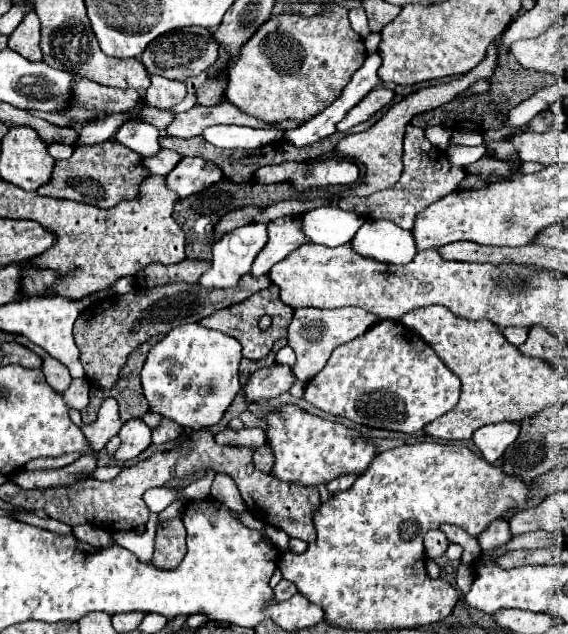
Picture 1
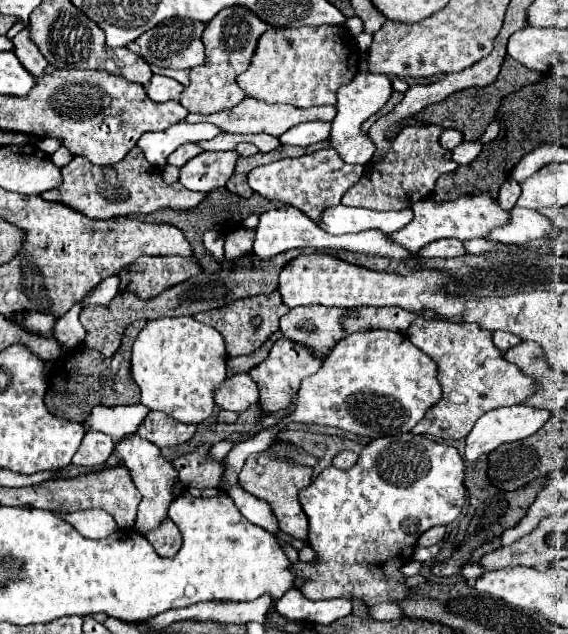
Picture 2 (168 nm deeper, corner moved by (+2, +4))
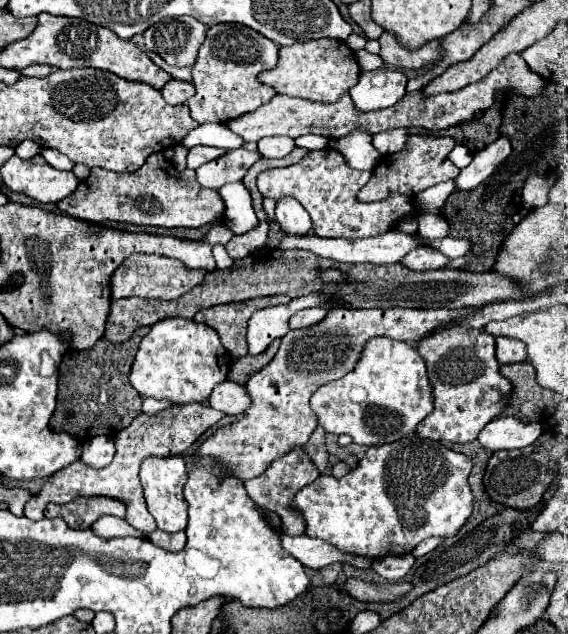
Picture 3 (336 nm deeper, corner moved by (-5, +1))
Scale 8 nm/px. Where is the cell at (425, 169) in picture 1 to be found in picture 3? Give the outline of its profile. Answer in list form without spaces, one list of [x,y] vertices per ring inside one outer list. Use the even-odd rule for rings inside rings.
[[[410,135],[406,149],[400,153],[392,153],[392,155],[384,155],[380,159],[380,163],[376,165],[376,169],[372,171],[370,181],[358,191],[358,199],[362,203],[372,203],[372,201],[384,201],[388,199],[392,193],[400,193],[406,195],[410,199],[414,199],[420,191],[454,179],[460,169],[448,159],[448,153],[454,149],[456,141],[452,137],[436,137],[436,135]]]

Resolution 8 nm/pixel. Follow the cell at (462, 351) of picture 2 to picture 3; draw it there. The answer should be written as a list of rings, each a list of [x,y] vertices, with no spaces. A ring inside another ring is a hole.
[[[454,325],[422,337],[418,341],[418,353],[426,361],[428,379],[434,389],[434,411],[420,421],[416,429],[420,437],[450,443],[474,441],[484,425],[508,407],[512,383],[500,373],[492,335]]]

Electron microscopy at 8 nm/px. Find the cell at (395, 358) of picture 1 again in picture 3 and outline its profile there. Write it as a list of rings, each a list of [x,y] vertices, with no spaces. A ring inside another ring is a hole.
[[[372,337],[366,341],[354,369],[340,377],[338,381],[328,381],[316,389],[310,399],[310,407],[318,417],[318,423],[330,433],[346,433],[360,445],[378,445],[384,441],[378,439],[392,439],[398,441],[408,433],[416,431],[416,425],[434,409],[434,395],[432,385],[426,373],[426,361],[418,355],[418,351],[404,343],[390,337]]]

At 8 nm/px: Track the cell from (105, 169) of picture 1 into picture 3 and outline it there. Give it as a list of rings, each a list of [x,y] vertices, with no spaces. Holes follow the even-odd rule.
[[[152,153],[152,157],[148,157],[134,173],[114,173],[94,167],[88,179],[80,181],[76,191],[56,205],[62,213],[92,223],[124,221],[160,227],[202,227],[220,219],[224,211],[224,199],[218,195],[218,191],[200,187],[192,169],[176,171],[174,163],[162,153]]]

